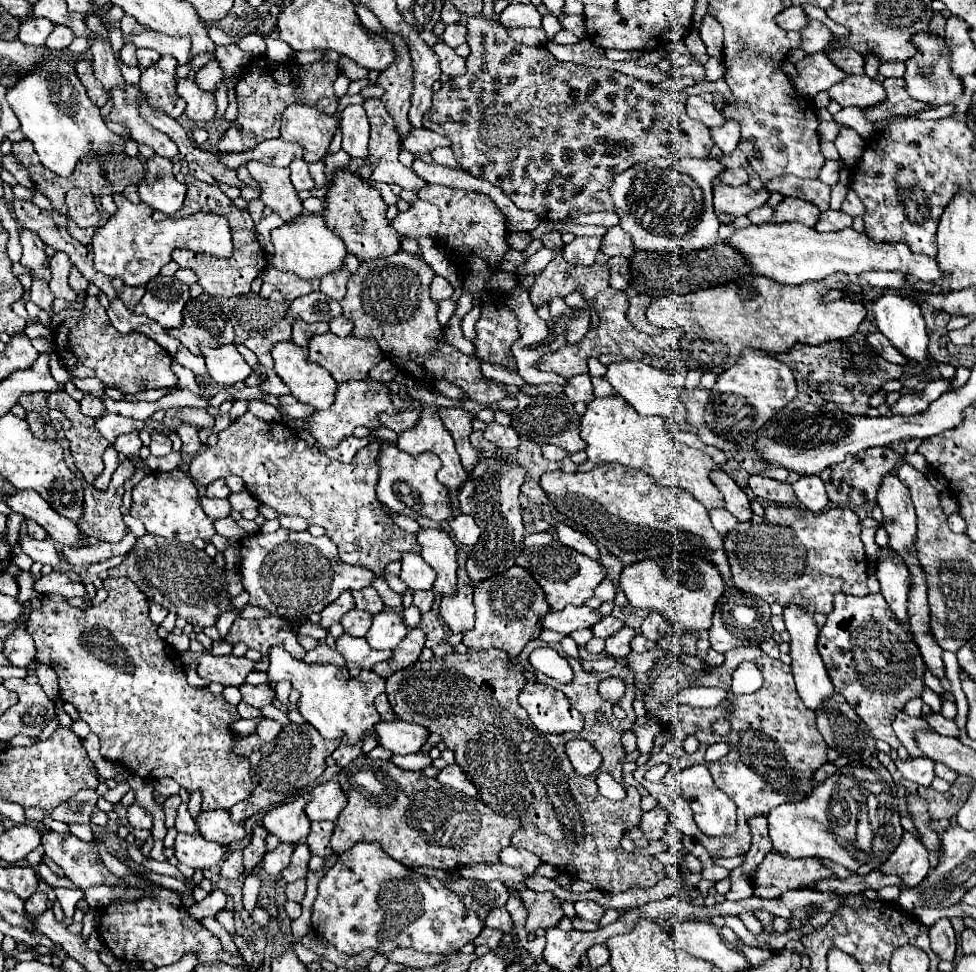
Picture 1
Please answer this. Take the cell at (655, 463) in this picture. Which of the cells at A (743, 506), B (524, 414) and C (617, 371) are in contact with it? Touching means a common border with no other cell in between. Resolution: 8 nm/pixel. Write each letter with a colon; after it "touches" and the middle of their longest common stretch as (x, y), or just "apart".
A: touches (716, 486)
B: touches (581, 435)
C: touches (638, 412)

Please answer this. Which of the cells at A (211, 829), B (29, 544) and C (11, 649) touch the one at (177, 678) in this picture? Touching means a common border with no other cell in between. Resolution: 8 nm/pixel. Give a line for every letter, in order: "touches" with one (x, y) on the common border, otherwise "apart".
A: touches (214, 809)
B: apart
C: touches (32, 639)

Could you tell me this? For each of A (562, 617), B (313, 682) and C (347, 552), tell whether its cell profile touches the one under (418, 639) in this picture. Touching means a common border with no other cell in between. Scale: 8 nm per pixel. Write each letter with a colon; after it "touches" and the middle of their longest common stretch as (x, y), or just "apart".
A: apart
B: touches (377, 674)
C: apart

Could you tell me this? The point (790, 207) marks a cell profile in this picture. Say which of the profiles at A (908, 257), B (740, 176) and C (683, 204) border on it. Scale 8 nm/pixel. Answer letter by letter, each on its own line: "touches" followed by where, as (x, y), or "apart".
A: touches (794, 221)
B: apart
C: apart

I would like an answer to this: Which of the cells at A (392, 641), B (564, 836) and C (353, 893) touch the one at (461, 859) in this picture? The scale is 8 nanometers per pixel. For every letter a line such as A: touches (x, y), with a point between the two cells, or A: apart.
A: apart
B: touches (501, 815)
C: touches (382, 850)

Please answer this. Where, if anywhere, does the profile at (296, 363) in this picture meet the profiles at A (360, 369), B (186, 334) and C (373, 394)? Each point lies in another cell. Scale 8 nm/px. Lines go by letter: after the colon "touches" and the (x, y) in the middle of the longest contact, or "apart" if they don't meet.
A: touches (321, 366)
B: apart
C: touches (332, 401)

